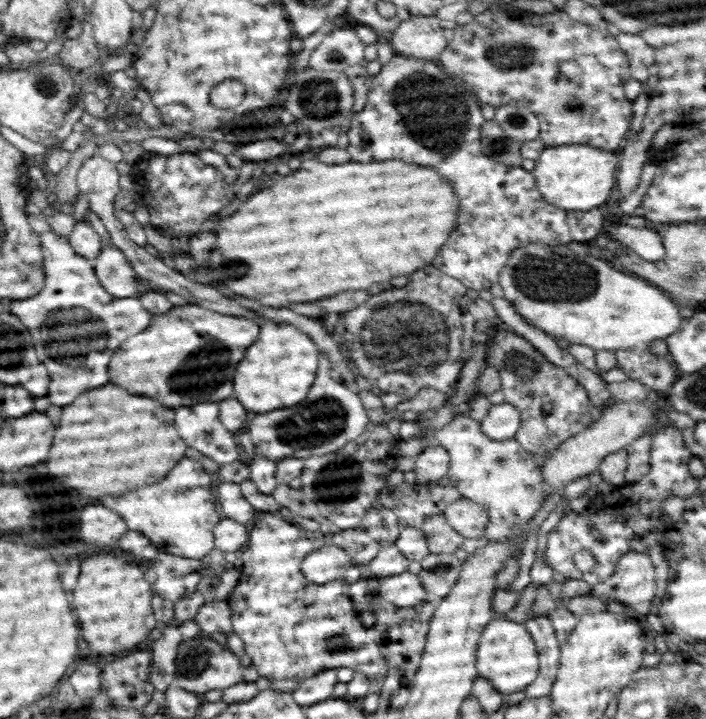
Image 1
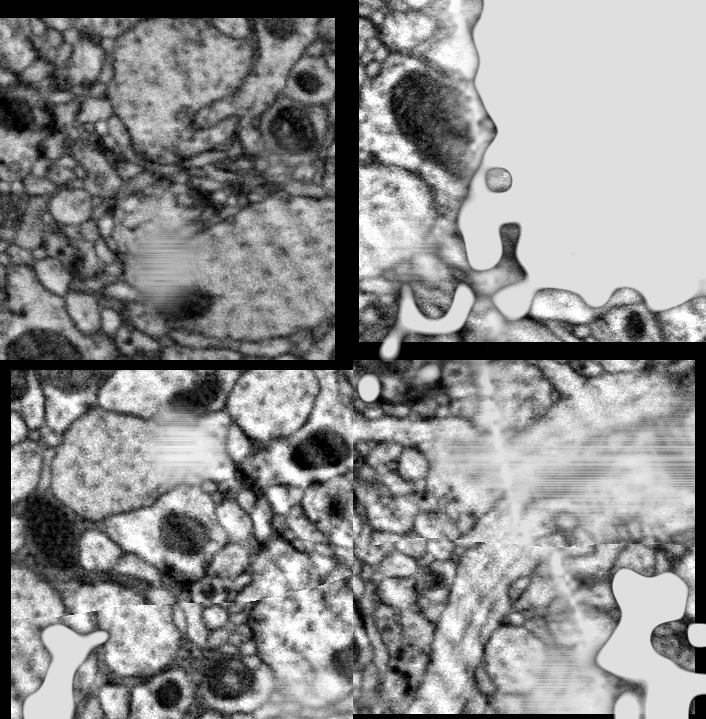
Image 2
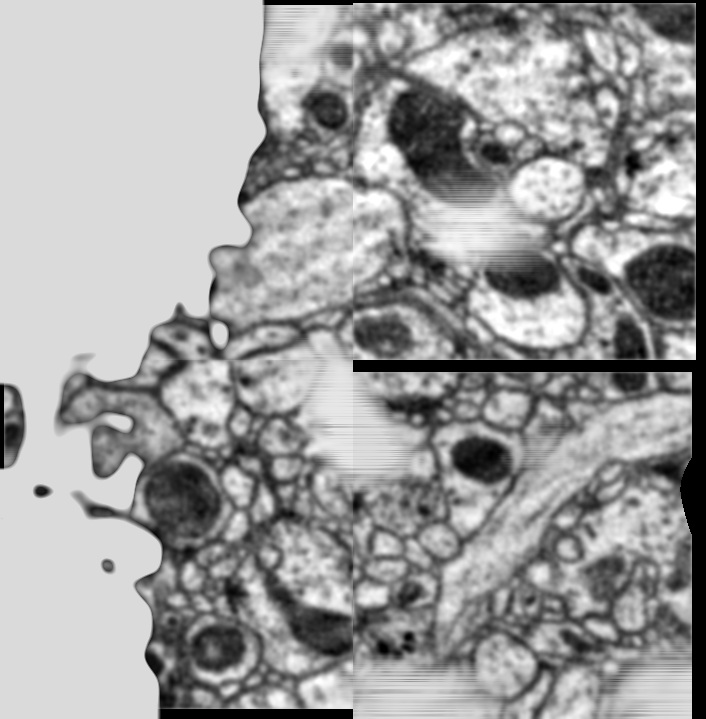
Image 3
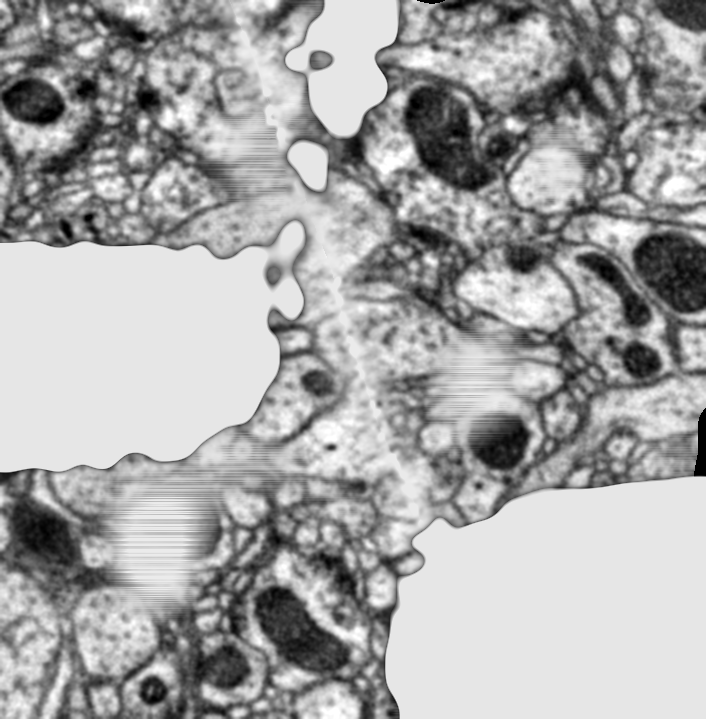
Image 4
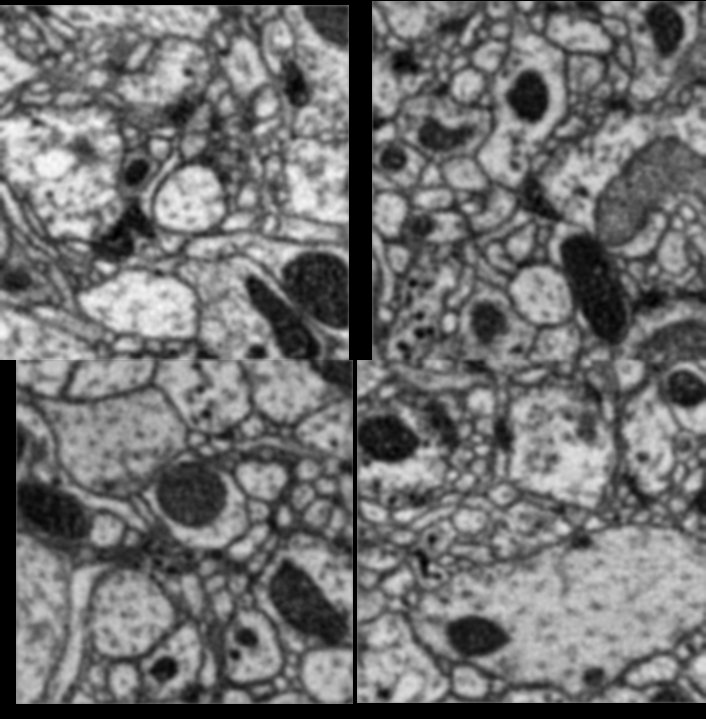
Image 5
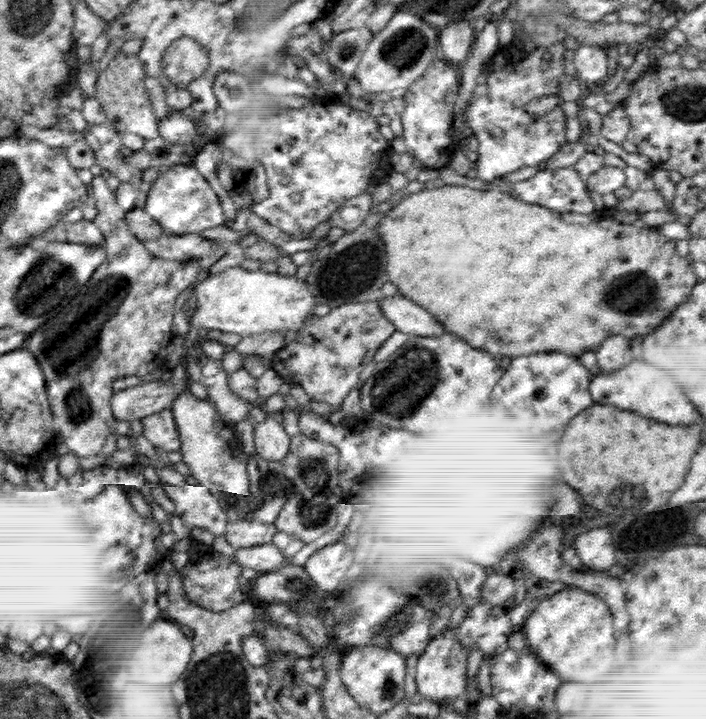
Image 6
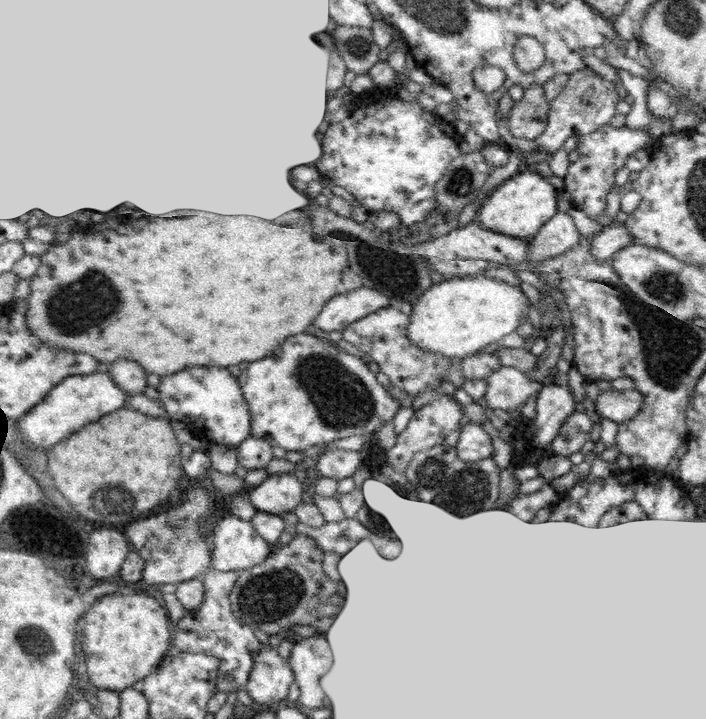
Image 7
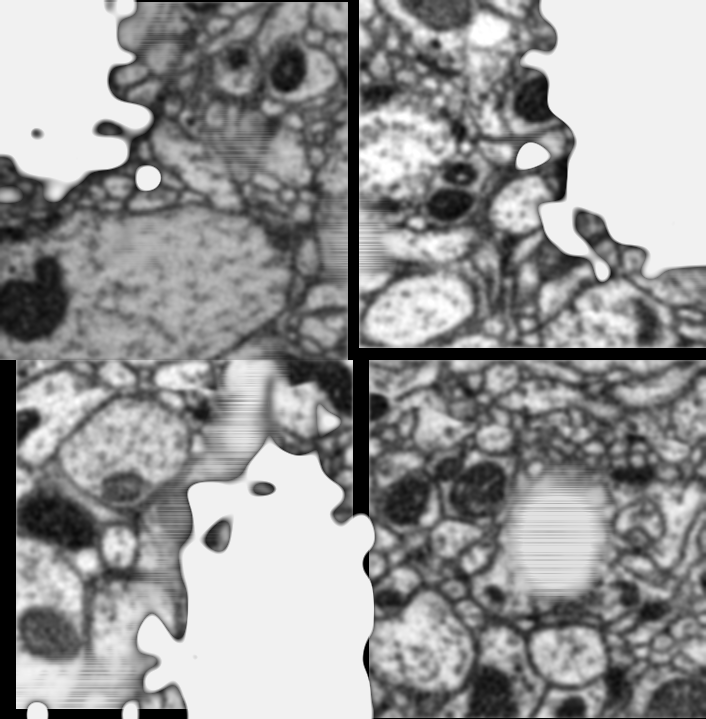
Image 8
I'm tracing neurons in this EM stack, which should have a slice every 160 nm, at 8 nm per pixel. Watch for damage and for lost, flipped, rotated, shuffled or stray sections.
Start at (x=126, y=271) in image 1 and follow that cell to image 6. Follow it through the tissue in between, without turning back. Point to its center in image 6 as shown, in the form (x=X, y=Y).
(x=612, y=355)

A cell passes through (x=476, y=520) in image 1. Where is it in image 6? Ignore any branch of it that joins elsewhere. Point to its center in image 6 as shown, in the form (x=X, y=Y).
(x=240, y=533)

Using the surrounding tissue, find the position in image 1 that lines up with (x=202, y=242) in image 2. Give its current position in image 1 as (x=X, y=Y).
(x=230, y=214)

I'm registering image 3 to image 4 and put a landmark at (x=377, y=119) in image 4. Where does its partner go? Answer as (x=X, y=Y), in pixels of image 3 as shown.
(x=370, y=133)

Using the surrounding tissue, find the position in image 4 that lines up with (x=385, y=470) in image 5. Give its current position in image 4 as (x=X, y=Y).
(x=32, y=138)

